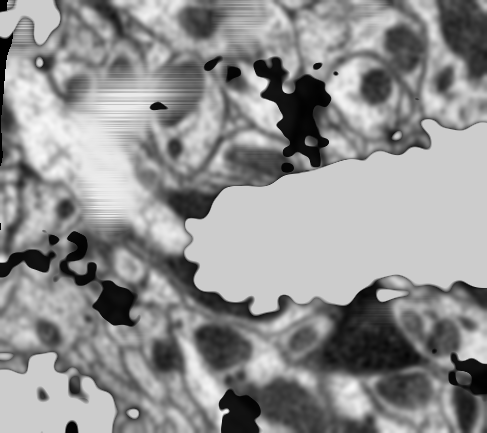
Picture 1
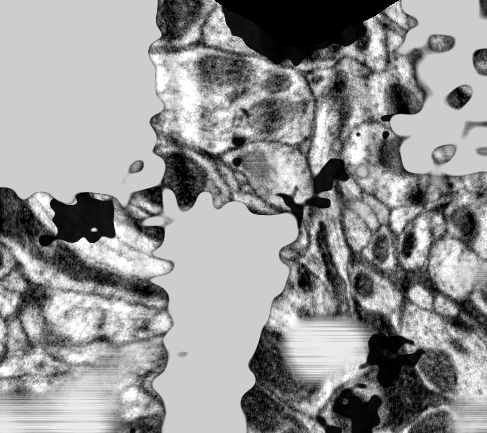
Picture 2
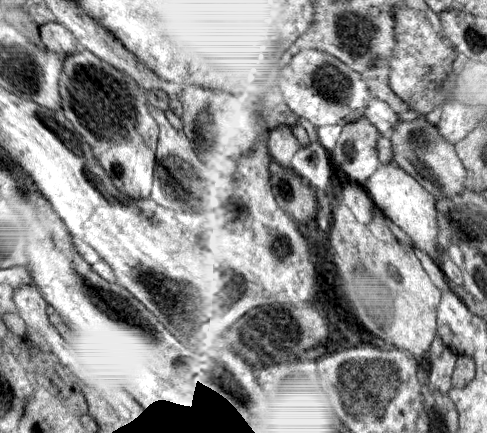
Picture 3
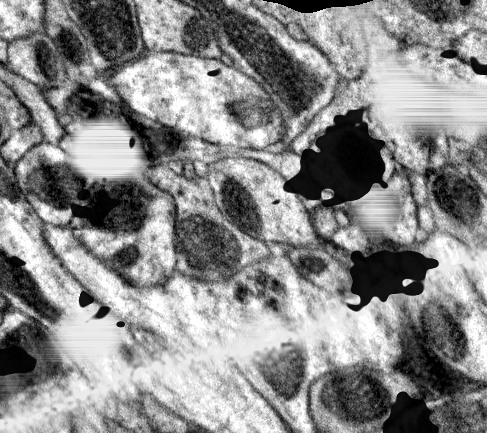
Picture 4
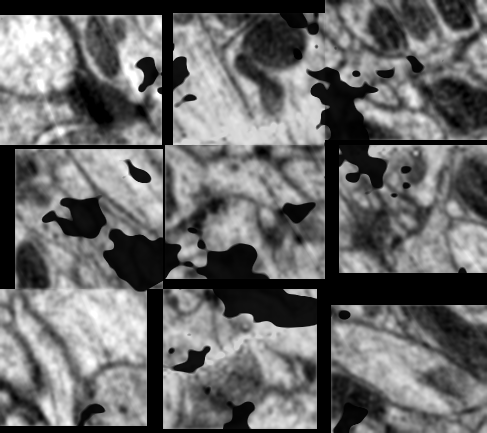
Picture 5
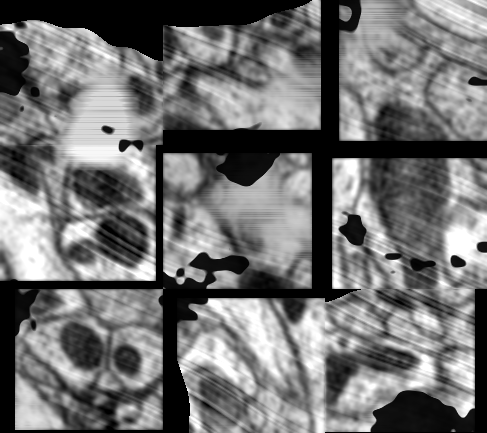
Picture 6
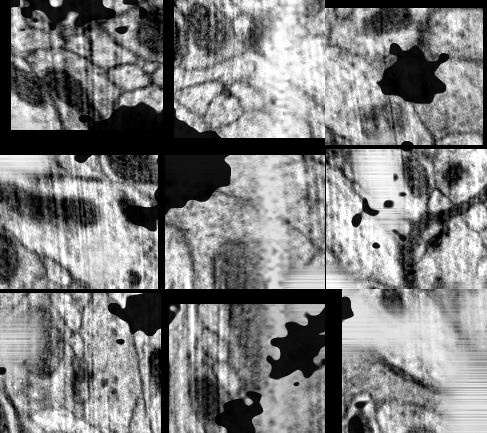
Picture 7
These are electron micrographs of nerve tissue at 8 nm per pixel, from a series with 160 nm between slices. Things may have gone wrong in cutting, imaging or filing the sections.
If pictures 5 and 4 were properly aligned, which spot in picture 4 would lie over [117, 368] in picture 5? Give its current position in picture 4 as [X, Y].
[320, 382]

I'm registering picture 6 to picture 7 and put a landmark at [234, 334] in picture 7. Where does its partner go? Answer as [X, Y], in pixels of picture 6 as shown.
[391, 231]

